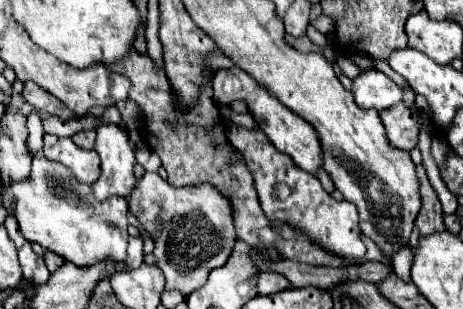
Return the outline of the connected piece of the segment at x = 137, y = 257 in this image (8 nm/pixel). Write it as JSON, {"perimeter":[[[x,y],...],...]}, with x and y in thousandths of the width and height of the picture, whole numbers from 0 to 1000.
{"perimeter":[[[302,764],[298,770],[281,770],[276,777],[276,835],[268,848],[272,874],[298,867],[307,854],[307,841],[311,841],[311,822],[307,822],[307,770]]]}

